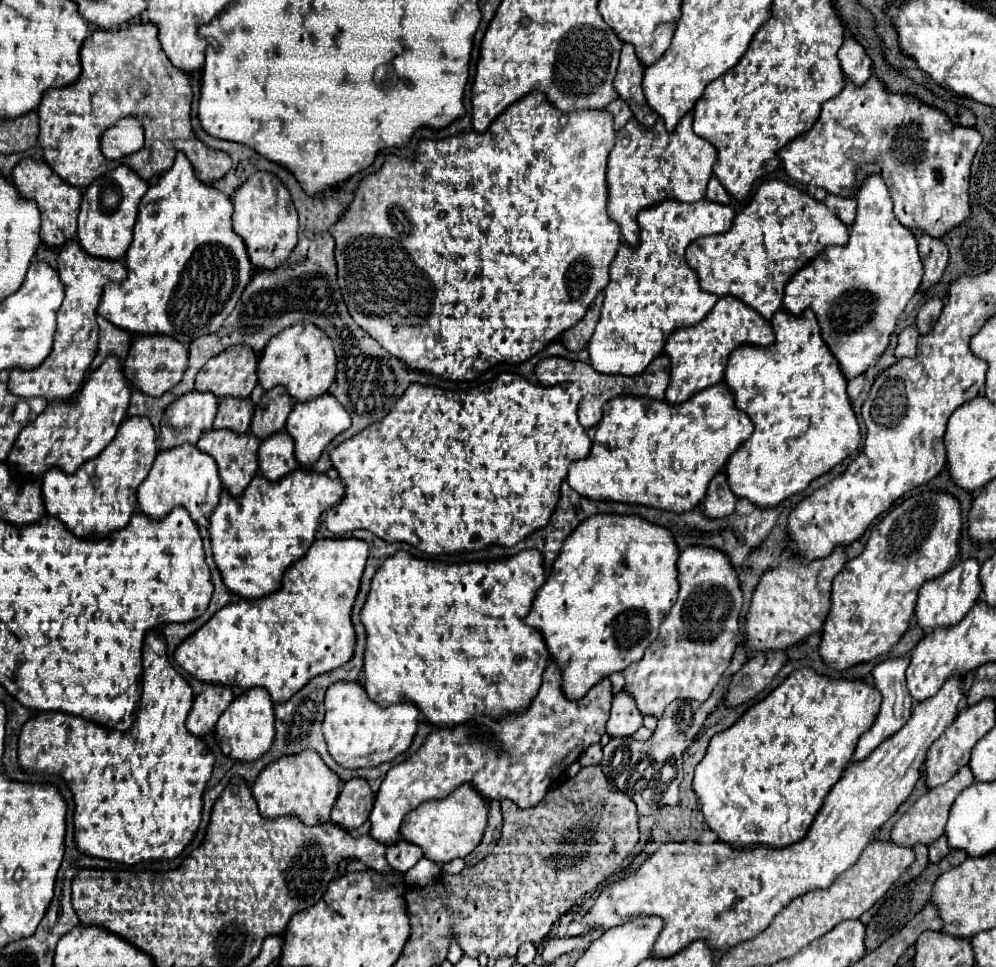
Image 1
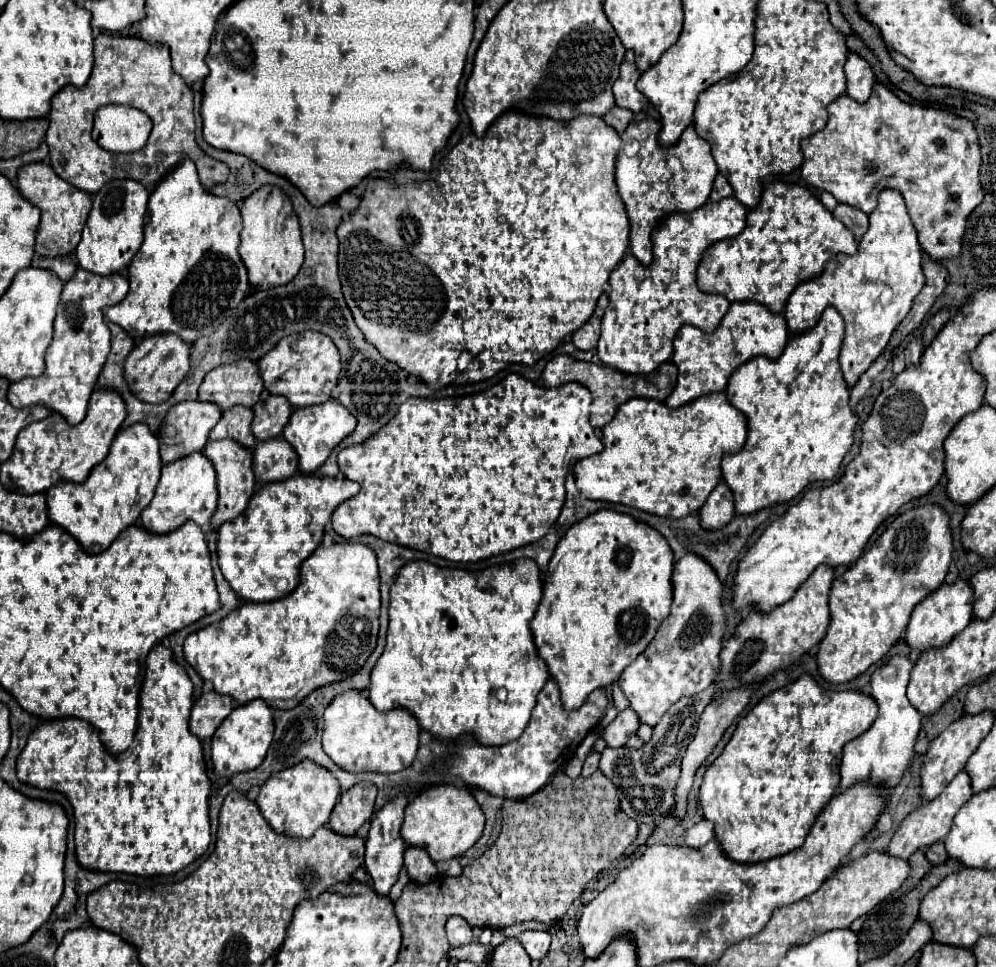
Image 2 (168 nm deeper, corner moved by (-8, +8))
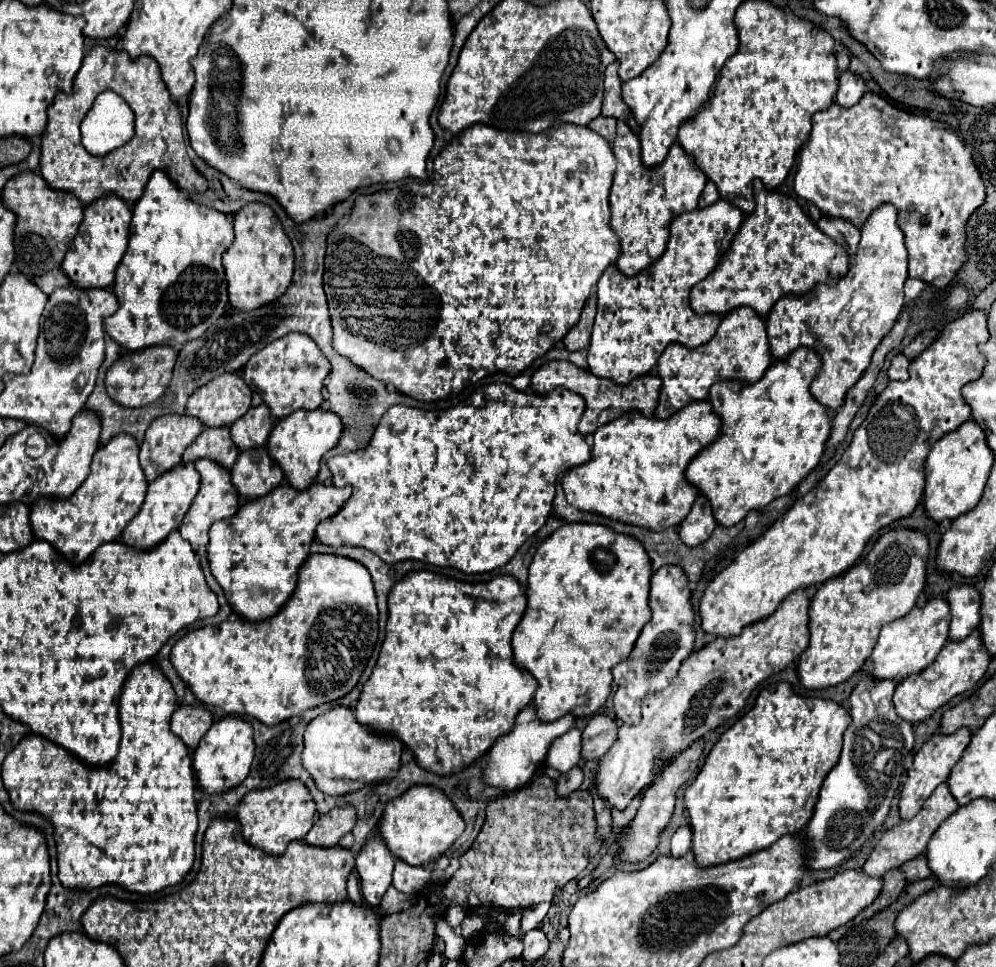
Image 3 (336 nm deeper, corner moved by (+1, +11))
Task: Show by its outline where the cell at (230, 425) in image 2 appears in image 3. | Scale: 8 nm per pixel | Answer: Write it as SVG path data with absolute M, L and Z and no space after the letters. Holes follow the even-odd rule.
M204 427L196 441L186 449L182 461L196 461L200 457L208 457L230 469L238 453L240 449L230 437L230 427Z

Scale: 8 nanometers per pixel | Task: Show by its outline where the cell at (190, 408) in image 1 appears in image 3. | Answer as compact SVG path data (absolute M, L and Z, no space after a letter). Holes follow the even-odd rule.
M180 413L162 415L156 419L156 423L150 423L144 443L140 445L140 465L142 465L148 481L156 479L164 471L172 469L172 465L178 465L182 461L186 447L196 439L196 435L200 435L202 429L204 429L204 425L200 423L200 419L190 417L190 415L180 415Z

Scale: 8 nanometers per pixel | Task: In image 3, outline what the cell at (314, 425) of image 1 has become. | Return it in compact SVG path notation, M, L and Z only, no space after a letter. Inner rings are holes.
M300 409L300 411L294 411L292 415L276 421L276 425L270 433L270 439L268 439L268 453L282 467L288 483L296 489L304 489L314 483L322 455L326 451L330 451L332 447L336 447L342 431L344 431L344 423L342 423L340 415L336 415L334 411Z

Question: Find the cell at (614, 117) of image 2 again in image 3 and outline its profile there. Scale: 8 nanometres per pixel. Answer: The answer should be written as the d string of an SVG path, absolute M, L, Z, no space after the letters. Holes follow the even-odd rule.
M598 115L596 119L592 119L588 123L588 127L592 131L596 131L598 135L606 137L608 141L614 141L614 135L616 135L616 119L614 117L604 117L604 115Z

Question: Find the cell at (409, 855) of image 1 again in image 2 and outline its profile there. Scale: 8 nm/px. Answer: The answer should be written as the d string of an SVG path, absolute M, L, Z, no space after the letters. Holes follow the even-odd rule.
M407 848L405 850L405 870L411 882L425 884L431 882L433 876L437 876L435 862L429 858L429 854L423 848Z

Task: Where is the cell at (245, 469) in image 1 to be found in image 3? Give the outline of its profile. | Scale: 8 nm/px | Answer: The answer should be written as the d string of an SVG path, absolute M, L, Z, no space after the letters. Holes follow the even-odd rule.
M196 459L196 469L200 473L200 491L188 511L188 515L184 517L184 523L180 525L180 535L190 541L190 545L194 547L194 551L200 551L202 547L208 545L208 529L212 523L220 521L220 519L228 519L232 517L238 507L240 507L240 495L236 493L236 487L232 485L230 479L230 471L220 467L220 463L214 463L212 459Z

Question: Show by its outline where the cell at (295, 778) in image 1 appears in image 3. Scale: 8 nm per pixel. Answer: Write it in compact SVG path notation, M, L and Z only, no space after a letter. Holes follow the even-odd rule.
M286 779L274 787L248 791L248 795L244 795L238 805L236 817L242 823L242 835L248 843L278 855L290 841L304 839L312 829L316 817L316 801L310 789L300 779Z

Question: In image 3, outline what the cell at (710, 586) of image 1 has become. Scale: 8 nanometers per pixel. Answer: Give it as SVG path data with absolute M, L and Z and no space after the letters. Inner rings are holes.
M664 565L652 575L650 589L650 609L652 619L644 625L630 657L612 669L614 683L618 685L614 693L616 719L626 725L636 725L642 719L642 701L658 691L664 691L676 677L682 661L694 651L694 607L692 589L688 577L676 565Z

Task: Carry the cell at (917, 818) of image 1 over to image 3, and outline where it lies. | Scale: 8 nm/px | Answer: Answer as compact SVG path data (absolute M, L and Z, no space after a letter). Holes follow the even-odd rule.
M946 783L938 785L938 787L934 789L934 793L924 801L922 809L920 809L912 819L902 819L896 827L888 829L888 831L882 835L882 839L878 841L878 845L872 849L868 861L864 863L864 871L866 871L868 875L884 875L888 869L900 867L900 865L904 865L908 859L914 859L916 855L924 853L924 851L926 851L926 845L928 845L930 837L934 835L934 831L938 829L938 825L940 825L946 817L950 817L956 809L958 809L958 803L956 803L956 799L952 797L948 785L946 785Z

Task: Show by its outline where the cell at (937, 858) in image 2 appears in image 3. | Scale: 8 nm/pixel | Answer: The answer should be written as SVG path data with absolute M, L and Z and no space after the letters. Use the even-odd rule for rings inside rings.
M918 855L914 859L910 859L908 863L902 865L902 871L906 873L908 881L916 881L916 879L924 879L930 875L930 867L928 867L928 859L926 855Z

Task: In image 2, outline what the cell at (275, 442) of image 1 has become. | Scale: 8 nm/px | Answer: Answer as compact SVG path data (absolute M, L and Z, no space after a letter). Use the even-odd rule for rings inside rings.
M285 438L257 442L253 450L253 474L257 474L259 484L281 482L297 472L297 454L293 454Z

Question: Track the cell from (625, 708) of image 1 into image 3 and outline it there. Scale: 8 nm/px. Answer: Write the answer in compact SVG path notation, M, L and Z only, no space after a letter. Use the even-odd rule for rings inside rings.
M594 715L582 733L582 757L600 759L618 737L618 725L608 715Z

